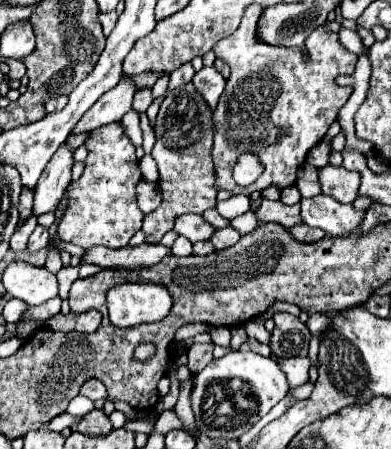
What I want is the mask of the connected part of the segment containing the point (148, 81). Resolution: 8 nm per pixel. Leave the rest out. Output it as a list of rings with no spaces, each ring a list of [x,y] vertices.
[[[142,73],[142,75],[132,75],[132,79],[136,81],[138,89],[142,87],[152,87],[156,83],[156,79],[160,77],[160,73]]]

